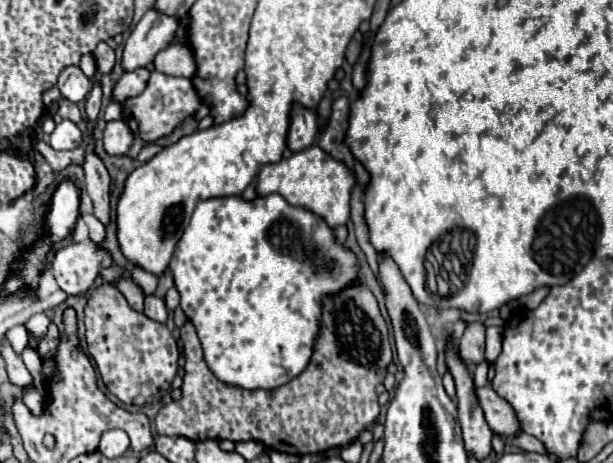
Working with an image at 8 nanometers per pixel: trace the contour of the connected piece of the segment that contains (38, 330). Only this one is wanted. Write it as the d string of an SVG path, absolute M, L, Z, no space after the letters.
M41 312L41 314L35 314L33 320L29 320L29 322L25 324L25 328L27 328L27 332L33 336L33 340L39 340L39 338L49 330L49 324L51 324L49 316Z

